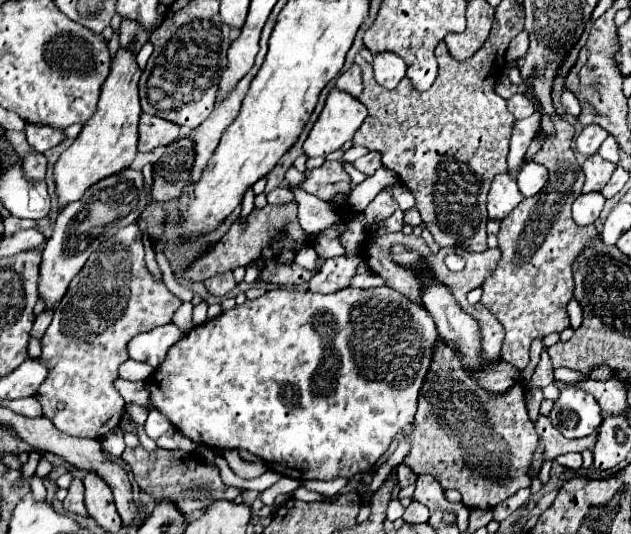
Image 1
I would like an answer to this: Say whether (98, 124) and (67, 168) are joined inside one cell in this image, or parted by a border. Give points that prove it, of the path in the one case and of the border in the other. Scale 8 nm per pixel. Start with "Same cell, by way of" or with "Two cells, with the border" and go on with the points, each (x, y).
Same cell, by way of (93, 146)

